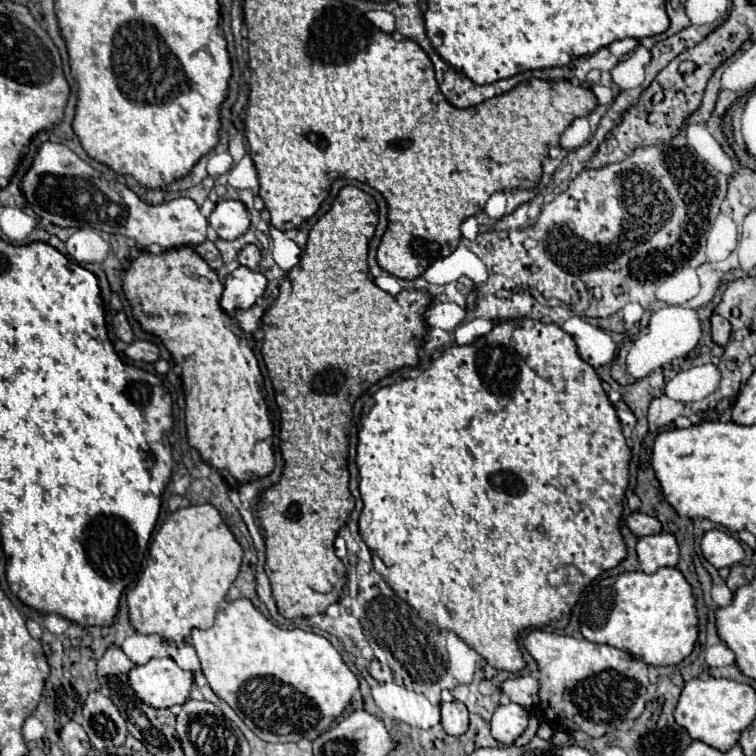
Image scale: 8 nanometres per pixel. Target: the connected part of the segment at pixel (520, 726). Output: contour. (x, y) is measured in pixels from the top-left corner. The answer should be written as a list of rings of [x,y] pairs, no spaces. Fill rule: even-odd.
[[[505,703],[499,705],[491,719],[491,733],[497,741],[511,745],[525,729],[529,723],[529,713],[517,705],[517,703]]]

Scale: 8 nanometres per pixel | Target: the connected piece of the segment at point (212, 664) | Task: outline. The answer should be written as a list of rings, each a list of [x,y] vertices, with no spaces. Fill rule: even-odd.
[[[245,597],[221,607],[211,629],[193,629],[191,641],[201,659],[203,675],[215,695],[223,699],[255,735],[271,743],[317,739],[343,713],[353,693],[359,689],[357,677],[323,635],[303,629],[279,629]]]

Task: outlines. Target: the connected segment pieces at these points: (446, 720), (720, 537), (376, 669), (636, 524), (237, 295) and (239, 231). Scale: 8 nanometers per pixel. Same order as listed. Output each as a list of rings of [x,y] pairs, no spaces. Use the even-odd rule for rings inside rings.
[[[459,701],[441,703],[441,725],[449,735],[463,735],[469,727],[467,707]]]
[[[711,529],[703,535],[701,549],[703,549],[705,559],[717,569],[731,567],[745,557],[743,545],[735,537],[727,535],[725,531],[717,531],[717,529]]]
[[[373,659],[373,661],[369,663],[367,671],[369,671],[369,675],[371,675],[373,679],[377,679],[377,681],[381,681],[381,683],[385,683],[385,681],[391,681],[391,679],[393,679],[389,665],[381,663],[379,659]]]
[[[631,513],[627,517],[627,527],[637,535],[637,537],[647,537],[647,535],[657,535],[661,533],[661,523],[657,517],[645,515],[645,513]]]
[[[239,265],[227,275],[223,285],[225,291],[221,297],[221,307],[227,313],[233,313],[237,309],[249,309],[255,305],[255,301],[263,295],[267,287],[267,277],[259,271]]]
[[[219,201],[215,211],[209,215],[209,225],[217,231],[217,235],[225,241],[233,241],[241,237],[249,229],[249,211],[247,207],[237,201]]]

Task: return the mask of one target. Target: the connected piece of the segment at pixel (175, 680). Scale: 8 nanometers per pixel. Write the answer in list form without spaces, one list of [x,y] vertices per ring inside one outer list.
[[[171,657],[151,659],[145,665],[133,667],[129,673],[129,683],[137,697],[155,709],[183,705],[193,681],[193,671],[181,669]]]

